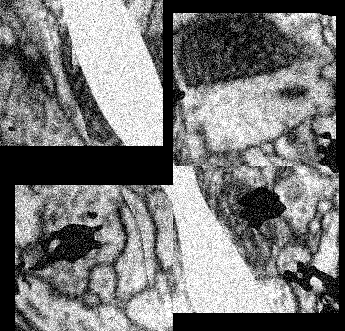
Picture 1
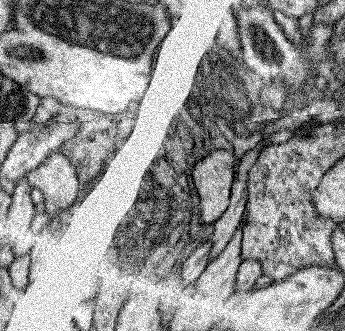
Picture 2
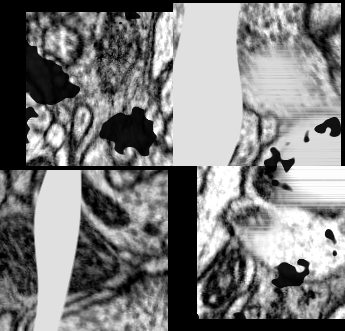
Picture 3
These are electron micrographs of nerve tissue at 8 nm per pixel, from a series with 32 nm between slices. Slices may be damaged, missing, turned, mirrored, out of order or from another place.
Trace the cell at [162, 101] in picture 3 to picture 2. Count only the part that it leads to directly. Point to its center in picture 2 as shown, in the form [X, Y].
[225, 227]

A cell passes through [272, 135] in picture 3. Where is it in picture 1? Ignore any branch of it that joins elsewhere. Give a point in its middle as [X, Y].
[102, 282]

